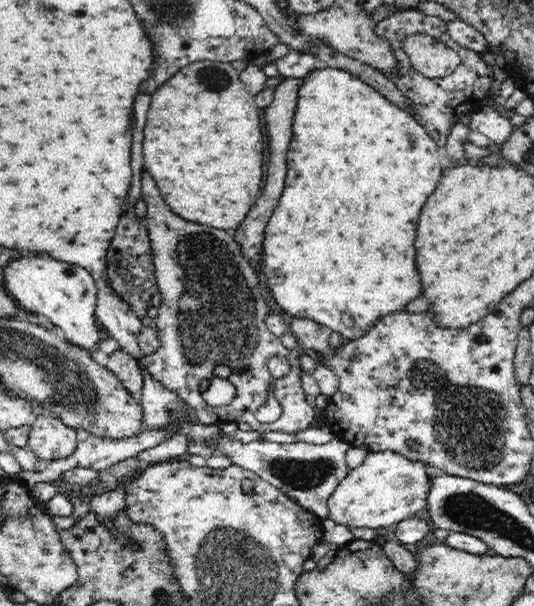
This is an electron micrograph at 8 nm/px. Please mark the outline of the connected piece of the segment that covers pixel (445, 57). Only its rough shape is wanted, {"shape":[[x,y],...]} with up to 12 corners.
{"shape":[[420,31],[402,39],[412,69],[428,78],[451,75],[454,49]]}

